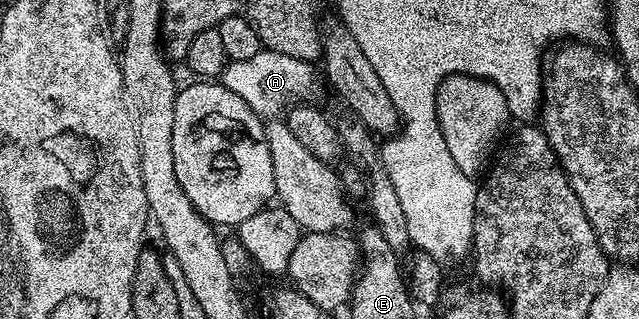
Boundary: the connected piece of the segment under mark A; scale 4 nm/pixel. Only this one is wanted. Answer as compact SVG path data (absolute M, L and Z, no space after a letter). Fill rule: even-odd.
M263 50L247 58L247 62L230 60L221 71L219 83L227 90L231 90L231 94L239 94L239 98L243 98L243 102L247 102L247 106L251 106L251 110L257 116L277 118L296 105L312 101L314 99L312 96L320 90L321 84L323 88L322 77L318 69L316 72L313 67L308 60Z

